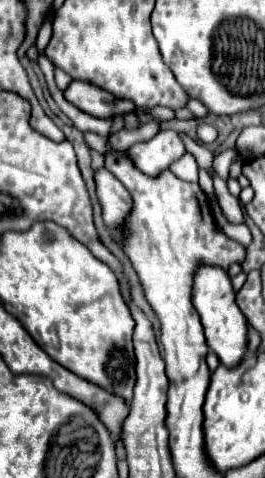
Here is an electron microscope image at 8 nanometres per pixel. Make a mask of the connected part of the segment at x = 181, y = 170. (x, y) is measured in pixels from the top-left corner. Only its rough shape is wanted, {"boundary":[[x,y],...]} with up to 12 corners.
{"boundary":[[190,154],[174,162],[180,180],[198,182],[198,165]]}

